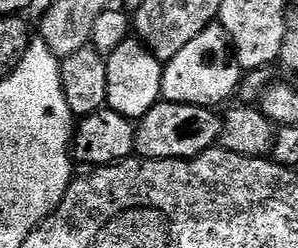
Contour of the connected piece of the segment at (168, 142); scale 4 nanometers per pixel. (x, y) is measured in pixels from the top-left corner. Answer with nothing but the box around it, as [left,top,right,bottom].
[135,102,221,160]

